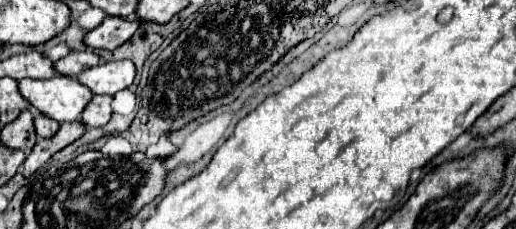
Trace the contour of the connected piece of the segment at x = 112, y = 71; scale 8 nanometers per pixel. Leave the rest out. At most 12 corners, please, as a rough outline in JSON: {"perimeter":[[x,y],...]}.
{"perimeter":[[132,61],[90,67],[76,79],[92,95],[128,89],[136,69]]}

